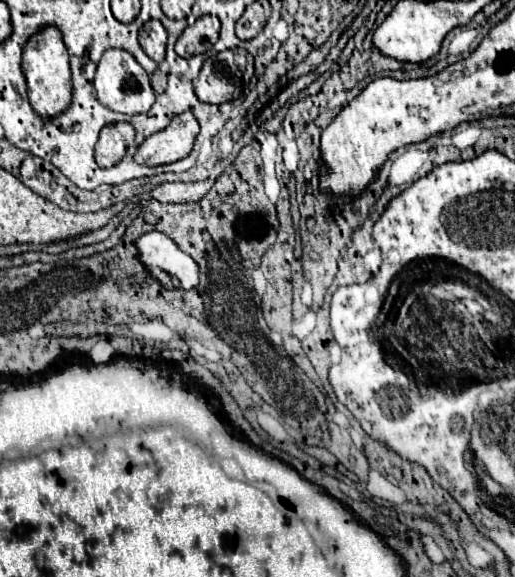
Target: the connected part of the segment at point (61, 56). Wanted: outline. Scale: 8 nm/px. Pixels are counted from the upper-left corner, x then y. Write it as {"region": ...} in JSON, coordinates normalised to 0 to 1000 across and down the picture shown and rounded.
{"region":[[[87,47],[68,57],[49,85],[45,85],[45,127],[52,133],[52,165],[64,192],[91,213],[103,203],[118,199],[142,168],[142,144],[138,144],[138,120],[134,120],[134,95],[111,47]]]}

